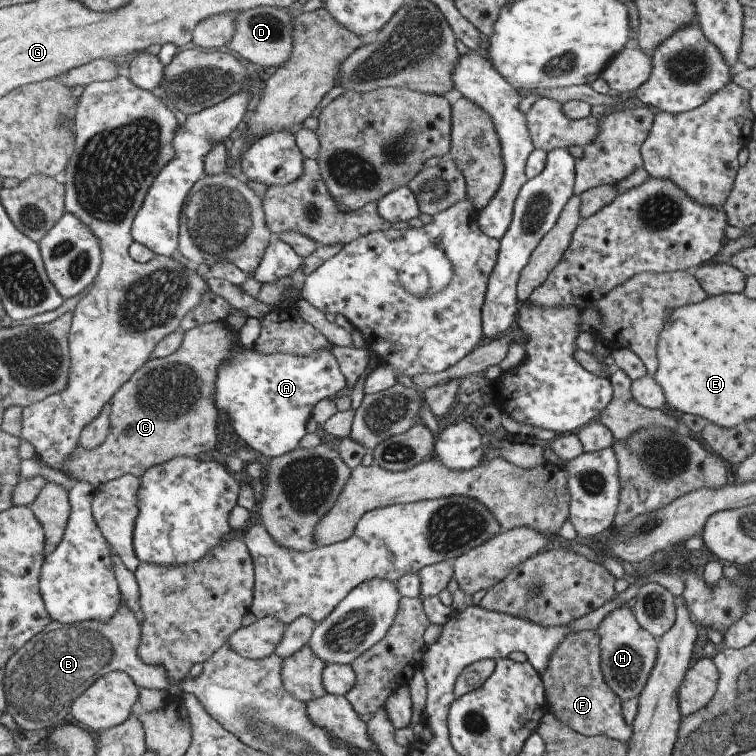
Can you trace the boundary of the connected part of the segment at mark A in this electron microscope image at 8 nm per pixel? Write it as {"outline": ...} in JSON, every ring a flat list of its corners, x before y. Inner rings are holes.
{"outline":[[253,347,240,352,231,352,231,356,223,361,216,370,212,388,213,406,223,414,227,414,234,432,245,442,246,446,260,452,267,458,281,456,297,448,297,443,305,434,305,423,316,402,331,399,346,388,344,376,338,369,336,358,325,347,314,350,308,355,275,353,262,355]]}

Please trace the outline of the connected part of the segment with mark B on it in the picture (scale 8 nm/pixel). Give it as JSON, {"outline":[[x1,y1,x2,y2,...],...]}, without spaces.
{"outline":[[122,599,115,613,105,622,93,619,71,624,49,621,39,634,9,657,3,668,5,712,21,730,29,730,29,734,37,734,37,730,51,730,69,718,71,700,96,678,111,671,125,673,137,688,168,692,166,688,170,681,162,666,149,666,137,658,139,637,140,628,135,614]]}

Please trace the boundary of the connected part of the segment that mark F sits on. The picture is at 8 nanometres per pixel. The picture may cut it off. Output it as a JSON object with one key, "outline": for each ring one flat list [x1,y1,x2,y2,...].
{"outline":[[595,630,567,633,552,650,539,676,547,696,547,709,560,725,585,736,605,735,626,744,632,728,623,720,620,698,607,689,603,682,598,665]]}

